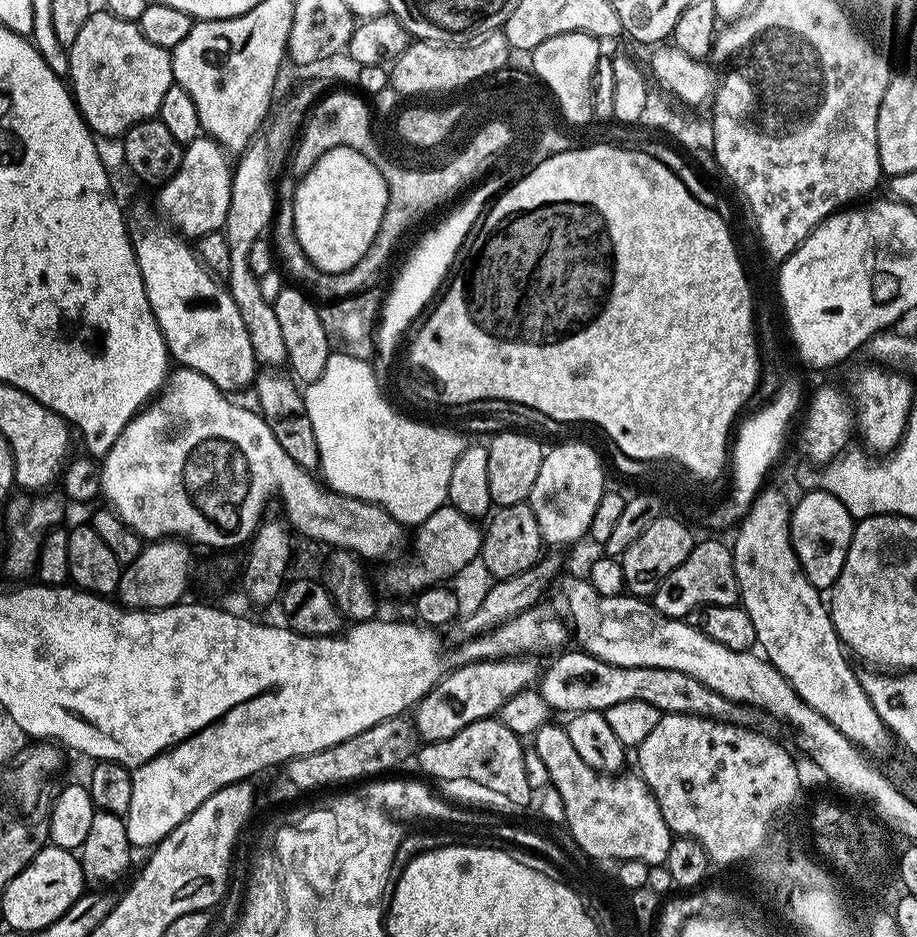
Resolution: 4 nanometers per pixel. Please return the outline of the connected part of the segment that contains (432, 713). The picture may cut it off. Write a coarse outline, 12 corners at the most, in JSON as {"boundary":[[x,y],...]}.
{"boundary":[[525,654],[453,667],[416,705],[417,737],[454,738],[537,683]]}

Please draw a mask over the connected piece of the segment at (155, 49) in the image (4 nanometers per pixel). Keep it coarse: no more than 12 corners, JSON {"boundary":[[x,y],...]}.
{"boundary":[[96,10],[68,49],[97,137],[153,119],[172,53]]}

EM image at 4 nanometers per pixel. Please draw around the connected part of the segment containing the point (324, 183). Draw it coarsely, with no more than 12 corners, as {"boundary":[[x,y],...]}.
{"boundary":[[339,145],[299,177],[309,265],[350,270],[388,209],[388,183]]}

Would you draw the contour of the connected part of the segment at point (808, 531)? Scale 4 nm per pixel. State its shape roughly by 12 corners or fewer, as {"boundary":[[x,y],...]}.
{"boundary":[[828,492],[792,508],[792,545],[808,581],[831,589],[854,521]]}

